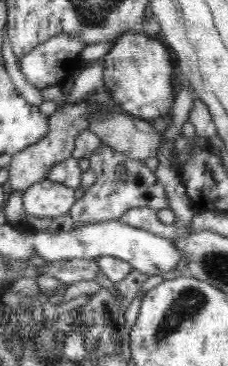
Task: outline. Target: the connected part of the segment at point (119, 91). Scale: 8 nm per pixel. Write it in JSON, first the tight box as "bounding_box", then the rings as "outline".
{"bounding_box":[103,29,176,122],"outline":[[[128,29],[124,31],[104,57],[103,83],[122,111],[142,120],[152,122],[171,115],[171,108],[176,96],[172,89],[172,62],[168,48],[158,38],[146,32]]]}

